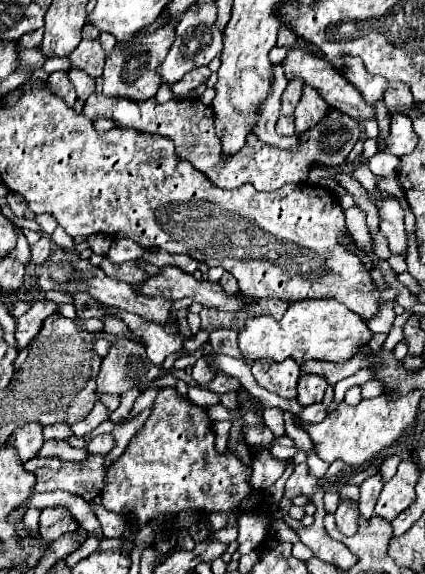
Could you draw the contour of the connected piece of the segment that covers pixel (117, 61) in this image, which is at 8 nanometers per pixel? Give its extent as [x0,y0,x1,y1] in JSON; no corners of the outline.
[103,17,179,101]

